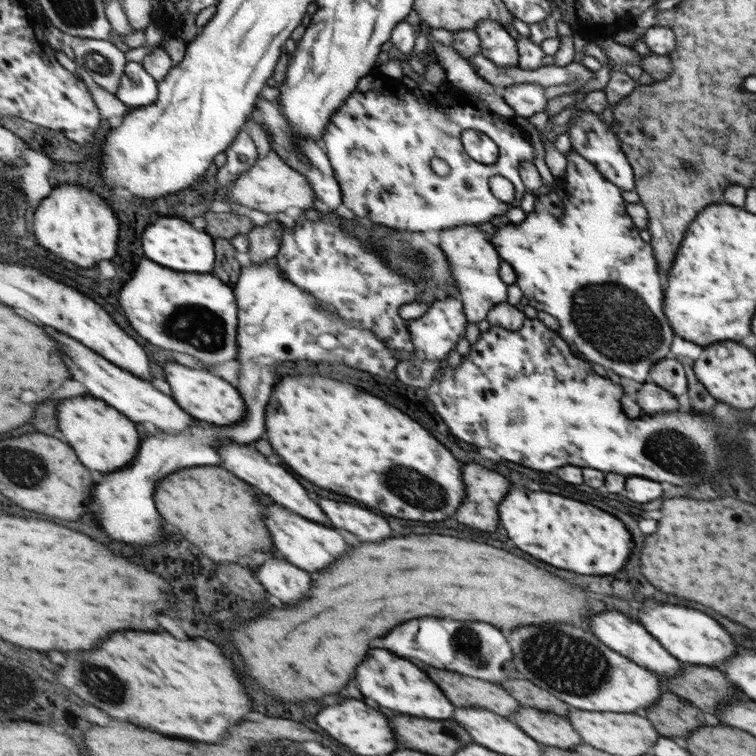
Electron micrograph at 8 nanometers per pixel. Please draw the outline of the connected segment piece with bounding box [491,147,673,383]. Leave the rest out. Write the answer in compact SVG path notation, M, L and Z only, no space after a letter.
M573 147L564 158L565 175L545 196L535 195L533 209L525 214L523 222L515 226L499 225L491 234L491 242L500 257L513 268L517 276L515 285L519 284L528 305L553 316L559 324L557 333L565 342L573 344L577 353L598 368L609 368L621 378L644 383L651 364L664 360L673 340L673 330L661 312L661 284L651 248L637 236L639 230L625 214L620 187L609 182Z

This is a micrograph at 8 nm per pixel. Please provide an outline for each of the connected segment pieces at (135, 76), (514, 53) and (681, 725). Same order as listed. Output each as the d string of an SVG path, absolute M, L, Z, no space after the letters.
M127 62L119 92L115 94L129 109L149 106L159 99L159 82L139 62Z
M480 21L475 31L479 37L479 54L501 68L519 65L519 50L515 50L515 40L497 22Z
M664 690L660 700L648 710L643 710L642 715L652 723L661 736L689 736L693 729L705 725L703 711L693 706L680 695Z

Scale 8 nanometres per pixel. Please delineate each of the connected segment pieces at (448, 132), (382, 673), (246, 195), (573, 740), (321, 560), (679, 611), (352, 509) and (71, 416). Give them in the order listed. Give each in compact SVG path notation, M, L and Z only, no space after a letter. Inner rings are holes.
M381 74L359 78L355 90L333 112L331 124L328 124L323 136L323 146L331 160L335 182L339 184L342 205L356 216L369 218L372 222L392 229L421 232L432 236L439 230L489 222L494 216L505 215L509 209L519 207L526 192L519 168L525 160L527 162L533 160L533 148L523 129L523 121L507 119L492 113L477 95L461 92L460 89L452 87L447 80L442 83L445 84L445 88L449 88L449 92L447 93L445 89L439 90L436 98L445 107L444 112L432 107L431 101L426 97L419 99L414 95L397 95L393 79L383 77ZM467 129L484 132L497 145L498 157L493 164L480 164L467 156L460 141L461 131ZM430 158L443 160L449 167L447 175L438 176L431 171ZM493 176L503 176L513 184L511 201L501 202L491 194L488 181Z
M373 650L373 654L369 654L369 658L365 658L365 662L361 662L361 670L357 670L355 674L355 682L359 692L365 698L371 698L373 702L377 702L383 708L395 710L399 714L413 714L417 718L449 718L453 712L453 706L449 704L449 700L439 692L439 688L419 670L415 668L411 662L397 658L393 654L389 654L387 650Z
M272 150L269 156L259 158L251 169L247 170L245 174L241 174L231 184L228 196L241 205L263 211L272 217L277 212L285 212L293 206L308 212L309 208L315 208L315 204L318 202L317 194L309 179L301 174L301 171L289 166L289 163L286 163L275 150Z
M521 706L521 710L517 710L517 714L512 714L509 720L521 726L521 730L525 730L525 734L529 734L531 738L537 738L537 742L541 742L540 745L569 748L581 742L581 738L575 734L569 722L559 718L557 714Z
M269 500L265 506L267 506L265 522L269 522L269 532L273 534L273 540L277 542L277 550L295 566L301 566L307 572L317 572L317 570L329 566L337 556L341 556L347 550L347 544L333 528L315 524L299 514L293 516L289 510L275 504L273 500Z
M645 600L637 608L637 622L641 622L641 626L645 626L645 630L649 630L649 634L653 638L657 638L657 642L665 650L669 650L669 654L673 655L673 658L681 658L681 663L689 663L690 665L703 664L721 670L723 660L729 654L733 654L733 650L735 650L735 644L733 642L729 644L729 636L725 634L725 630L717 622L713 622L703 612L691 610L691 608Z
M321 498L321 508L329 514L335 528L349 530L359 540L381 540L391 536L391 528L387 522L369 510L363 510L353 504L341 504L333 502L329 498Z
M75 396L65 398L57 404L59 412L59 428L67 436L67 442L77 450L77 456L85 466L99 472L111 472L127 466L141 444L141 436L133 419L121 412L117 407L109 406L103 400L91 396Z

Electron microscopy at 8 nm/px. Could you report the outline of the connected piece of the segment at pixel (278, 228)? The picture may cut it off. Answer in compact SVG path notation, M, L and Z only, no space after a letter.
M273 218L265 227L253 227L247 234L249 241L248 256L252 264L263 264L265 260L275 259L281 248L285 226Z

